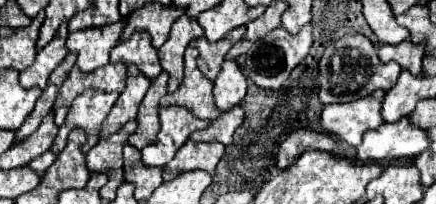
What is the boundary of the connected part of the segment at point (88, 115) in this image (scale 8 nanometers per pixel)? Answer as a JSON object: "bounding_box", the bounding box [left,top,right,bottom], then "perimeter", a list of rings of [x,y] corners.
{"bounding_box":[52,90,120,154],"perimeter":[[[86,90],[82,92],[70,106],[70,112],[64,120],[64,124],[60,126],[60,132],[54,140],[52,152],[60,154],[66,146],[66,136],[70,134],[72,128],[84,128],[86,134],[92,132],[94,128],[94,142],[98,140],[102,122],[106,120],[108,112],[112,110],[114,102],[118,100],[120,94],[116,92],[100,92],[100,90]]]}

